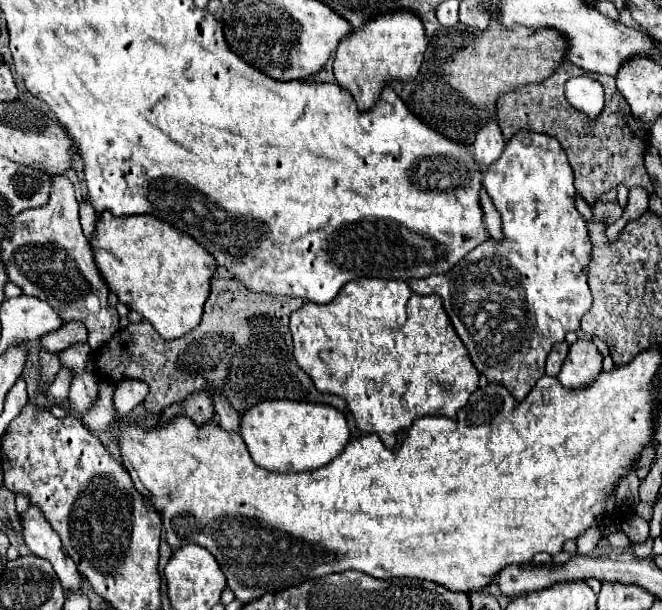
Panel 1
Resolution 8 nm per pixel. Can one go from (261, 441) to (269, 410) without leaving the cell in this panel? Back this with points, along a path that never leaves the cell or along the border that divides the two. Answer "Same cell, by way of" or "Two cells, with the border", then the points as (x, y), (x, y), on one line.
Same cell, by way of (264, 426)

